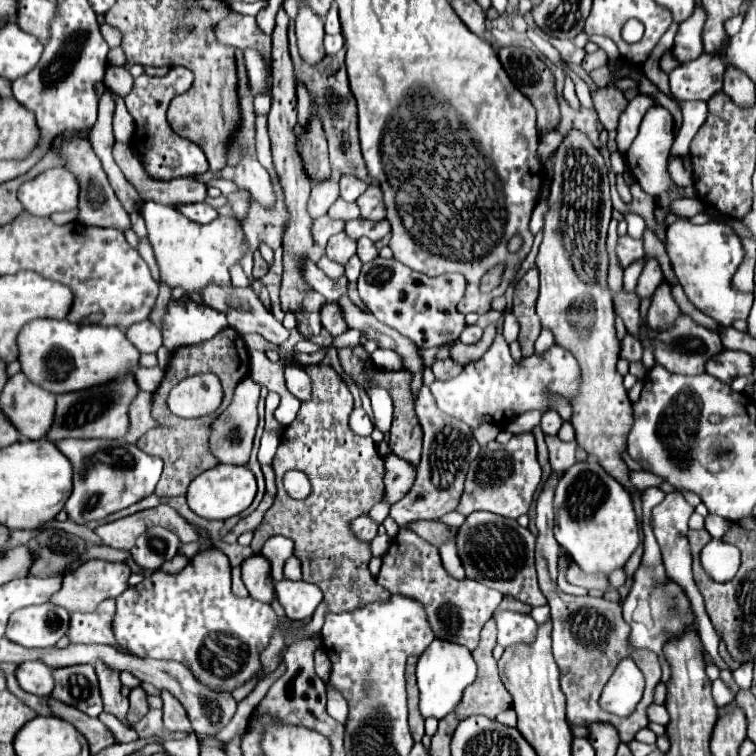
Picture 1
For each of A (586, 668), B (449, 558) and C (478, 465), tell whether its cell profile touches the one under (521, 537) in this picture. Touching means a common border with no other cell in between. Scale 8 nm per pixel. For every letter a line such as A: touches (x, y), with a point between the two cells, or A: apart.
A: touches (536, 573)
B: touches (459, 557)
C: touches (492, 513)

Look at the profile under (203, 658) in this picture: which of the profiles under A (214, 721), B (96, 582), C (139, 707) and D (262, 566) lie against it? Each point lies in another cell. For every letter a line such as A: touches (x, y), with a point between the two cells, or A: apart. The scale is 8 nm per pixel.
A: touches (184, 665)
B: touches (123, 591)
C: apart
D: touches (258, 600)

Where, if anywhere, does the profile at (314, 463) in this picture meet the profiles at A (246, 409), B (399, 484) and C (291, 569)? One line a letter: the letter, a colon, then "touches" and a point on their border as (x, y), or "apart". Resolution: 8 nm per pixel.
A: apart
B: touches (383, 477)
C: touches (300, 563)

